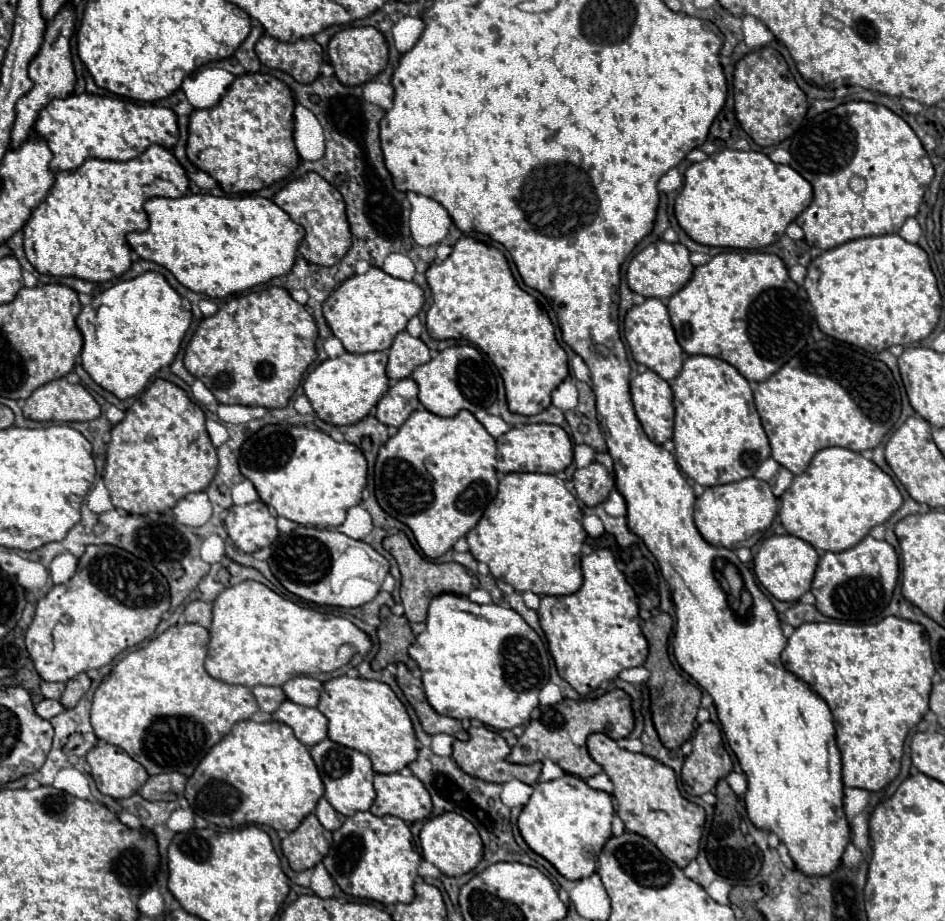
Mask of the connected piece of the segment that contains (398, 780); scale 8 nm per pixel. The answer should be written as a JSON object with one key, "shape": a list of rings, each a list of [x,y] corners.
{"shape":[[[375,774],[377,798],[371,806],[375,816],[397,816],[405,822],[425,820],[431,816],[433,802],[423,782],[409,774]]]}

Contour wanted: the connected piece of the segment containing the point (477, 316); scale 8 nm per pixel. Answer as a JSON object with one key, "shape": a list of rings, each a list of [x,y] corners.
{"shape":[[[463,236],[443,262],[427,268],[425,276],[433,292],[433,306],[427,312],[431,338],[465,340],[481,348],[503,376],[511,412],[531,416],[549,408],[551,392],[569,376],[567,352],[559,346],[547,312],[515,282],[505,254]]]}

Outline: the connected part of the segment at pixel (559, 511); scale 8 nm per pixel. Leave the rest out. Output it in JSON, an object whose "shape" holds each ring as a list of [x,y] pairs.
{"shape":[[[511,472],[499,478],[495,500],[485,510],[479,524],[467,534],[469,552],[477,562],[485,562],[491,568],[495,580],[511,584],[517,592],[531,590],[539,596],[567,596],[581,588],[581,546],[587,532],[581,524],[583,512],[577,498],[565,488],[565,482],[555,474]]]}

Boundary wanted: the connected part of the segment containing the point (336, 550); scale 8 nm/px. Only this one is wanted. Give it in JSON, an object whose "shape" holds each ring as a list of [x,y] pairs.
{"shape":[[[297,526],[291,534],[281,534],[275,542],[273,542],[273,554],[269,558],[269,566],[271,572],[275,574],[275,578],[295,596],[315,602],[315,604],[325,604],[325,606],[343,606],[343,608],[353,608],[353,606],[363,606],[369,600],[373,600],[375,596],[361,596],[357,592],[333,592],[331,584],[329,584],[329,572],[333,562],[349,548],[349,546],[361,546],[367,550],[367,554],[377,560],[381,564],[379,568],[379,582],[383,582],[383,578],[389,572],[389,562],[375,552],[369,544],[353,540],[345,534],[341,534],[339,530],[319,530],[315,526]]]}

